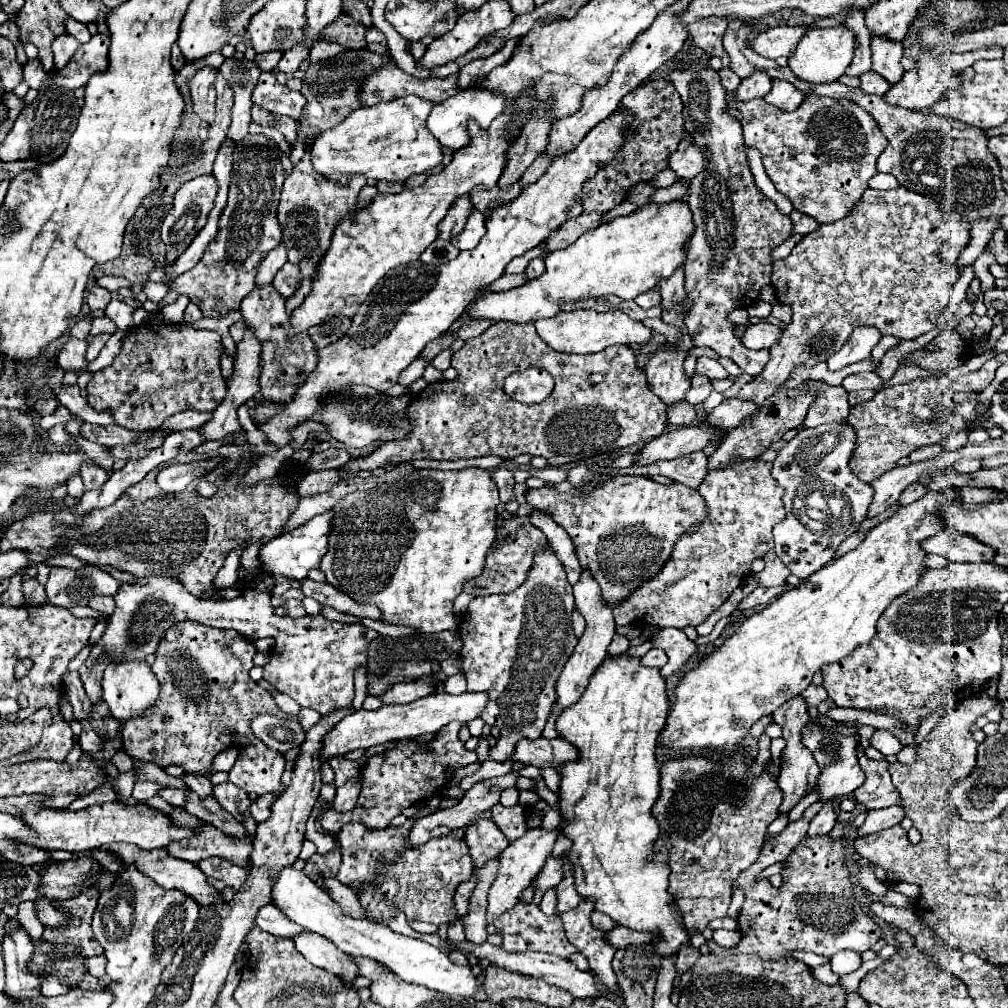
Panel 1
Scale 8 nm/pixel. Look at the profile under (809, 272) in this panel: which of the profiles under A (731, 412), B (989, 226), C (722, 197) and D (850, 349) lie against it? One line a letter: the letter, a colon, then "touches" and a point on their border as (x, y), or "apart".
A: touches (748, 399)
B: touches (964, 248)
C: touches (766, 365)
D: touches (850, 334)

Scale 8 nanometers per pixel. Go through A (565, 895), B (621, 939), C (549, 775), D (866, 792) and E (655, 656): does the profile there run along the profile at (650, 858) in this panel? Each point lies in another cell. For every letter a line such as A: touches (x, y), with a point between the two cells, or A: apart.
A: touches (573, 875)
B: touches (640, 930)
C: touches (560, 782)
D: apart
E: touches (648, 665)

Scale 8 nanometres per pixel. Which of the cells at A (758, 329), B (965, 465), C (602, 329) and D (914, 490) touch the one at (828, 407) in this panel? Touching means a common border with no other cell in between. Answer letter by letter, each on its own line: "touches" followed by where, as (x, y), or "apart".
A: apart
B: apart
C: apart
D: apart

